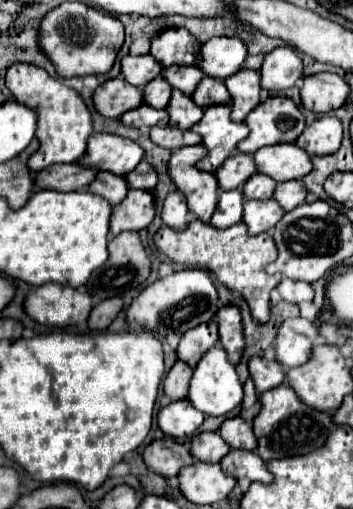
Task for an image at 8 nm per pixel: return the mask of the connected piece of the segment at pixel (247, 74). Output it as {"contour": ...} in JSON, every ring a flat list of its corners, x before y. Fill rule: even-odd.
{"contour":[[240,69,236,75,224,81,230,95,232,95,232,119,244,121,248,113,258,107,260,99,260,71,254,69]]}

